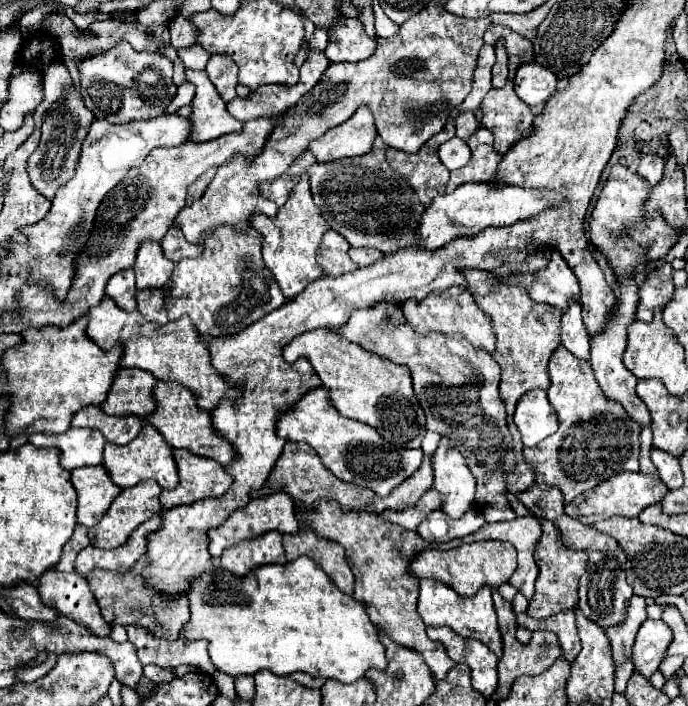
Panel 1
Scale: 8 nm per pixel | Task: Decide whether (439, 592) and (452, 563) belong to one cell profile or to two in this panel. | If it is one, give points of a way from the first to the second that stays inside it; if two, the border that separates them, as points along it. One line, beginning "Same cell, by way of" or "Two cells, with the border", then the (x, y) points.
Two cells, with the border (420, 579), (434, 579), (445, 582), (464, 598), (471, 598), (473, 595), (478, 594), (484, 586), (489, 586), (492, 590)

